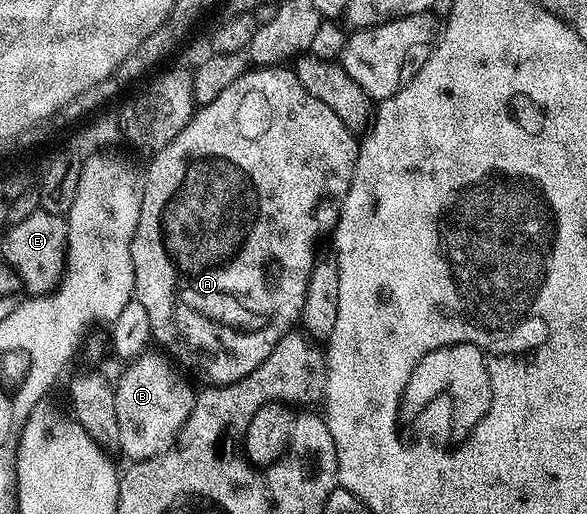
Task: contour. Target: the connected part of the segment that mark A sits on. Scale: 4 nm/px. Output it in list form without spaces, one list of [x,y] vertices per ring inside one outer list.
[[[257,66],[246,70],[241,77],[215,102],[198,107],[193,117],[179,130],[179,134],[171,143],[152,153],[153,161],[149,169],[143,172],[143,187],[141,189],[141,209],[139,210],[139,226],[135,226],[133,241],[129,244],[131,262],[133,263],[133,290],[135,299],[143,302],[148,331],[162,344],[164,351],[182,369],[190,368],[205,386],[230,384],[239,382],[289,332],[301,319],[303,302],[307,298],[307,282],[311,278],[311,270],[315,263],[313,247],[321,235],[332,233],[341,217],[341,207],[347,198],[347,190],[351,186],[353,167],[357,164],[357,149],[359,140],[348,126],[319,98],[307,94],[303,90],[303,82],[299,82],[296,71],[289,66]]]

